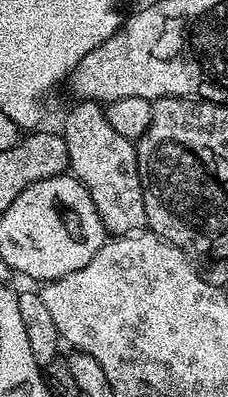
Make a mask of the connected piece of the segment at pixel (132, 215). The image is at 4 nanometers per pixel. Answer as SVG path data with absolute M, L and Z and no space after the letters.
M78 100L76 104L66 115L63 128L68 172L83 183L83 187L87 187L87 195L91 195L91 203L95 203L99 219L103 219L106 234L128 235L144 230L145 208L136 144L112 129L111 123L107 123L104 108L98 102Z

